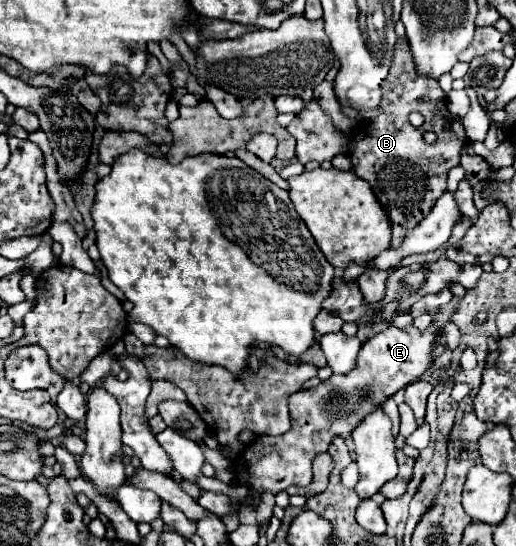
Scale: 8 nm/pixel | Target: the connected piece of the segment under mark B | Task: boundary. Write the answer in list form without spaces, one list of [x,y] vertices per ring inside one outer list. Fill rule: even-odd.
[[[404,38],[396,40],[394,46],[394,60],[386,78],[386,84],[382,86],[382,104],[380,104],[382,114],[372,118],[368,124],[364,124],[360,130],[356,130],[354,134],[360,136],[360,140],[354,142],[352,150],[350,150],[350,160],[354,164],[354,172],[358,176],[362,176],[376,192],[380,204],[384,206],[386,212],[390,212],[390,220],[392,220],[392,246],[400,246],[400,240],[430,212],[430,208],[436,204],[436,200],[446,192],[446,174],[452,166],[460,164],[460,154],[466,148],[468,140],[466,140],[466,132],[462,128],[462,120],[452,116],[446,108],[446,94],[442,92],[438,80],[426,80],[426,76],[418,76],[418,72],[414,72],[414,60],[410,56],[410,44]],[[422,108],[422,114],[426,116],[426,124],[422,128],[414,128],[409,120],[409,114],[413,111],[419,111]],[[434,130],[438,134],[436,144],[426,144],[422,134]]]

